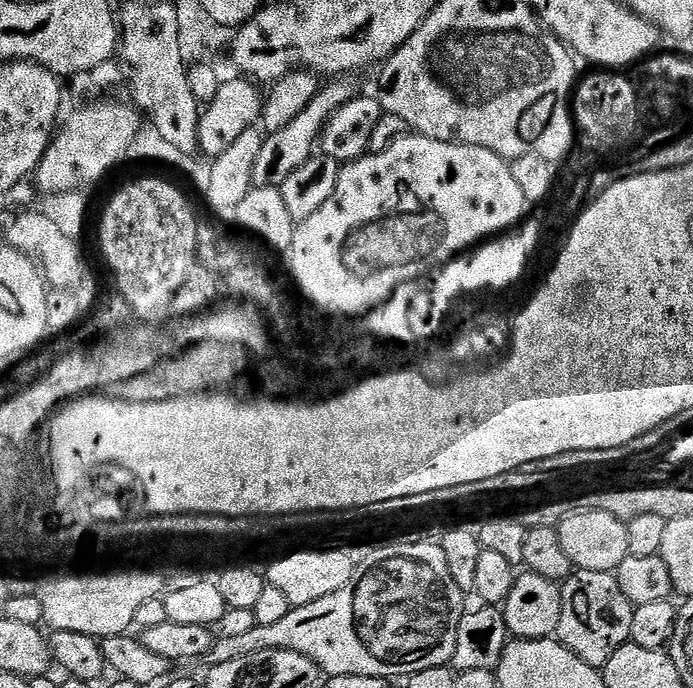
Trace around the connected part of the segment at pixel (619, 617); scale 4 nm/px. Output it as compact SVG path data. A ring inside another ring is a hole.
M581 568L562 584L562 618L558 639L582 662L597 670L610 662L612 655L632 639L632 603L622 594L622 586L612 572Z

